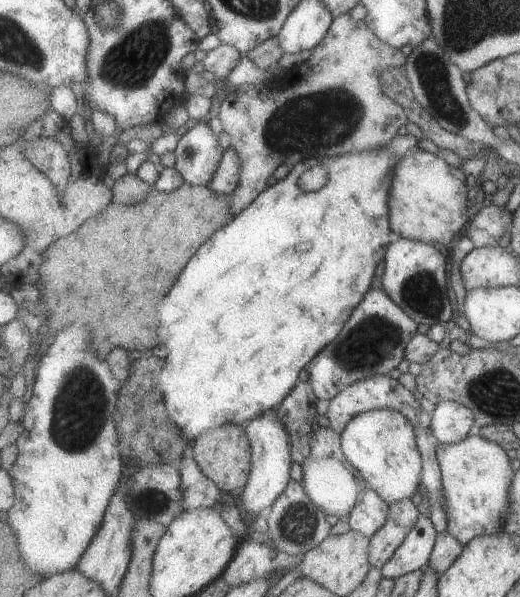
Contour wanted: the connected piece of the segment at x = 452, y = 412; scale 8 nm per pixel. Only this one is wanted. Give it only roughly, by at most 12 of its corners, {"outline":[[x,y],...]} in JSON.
{"outline":[[459,401],[432,413],[442,443],[463,442],[475,432],[474,412]]}

